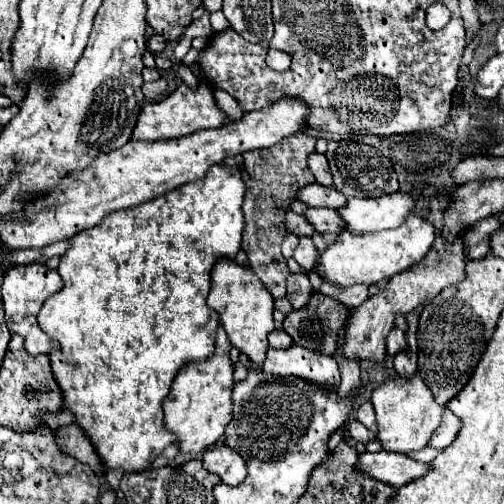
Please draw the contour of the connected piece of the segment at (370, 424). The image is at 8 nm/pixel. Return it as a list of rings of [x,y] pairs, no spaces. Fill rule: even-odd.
[[[365,401],[361,407],[359,407],[359,411],[357,411],[357,419],[369,429],[369,431],[377,431],[377,425],[375,425],[375,411],[373,411],[373,405],[371,405],[371,401]]]

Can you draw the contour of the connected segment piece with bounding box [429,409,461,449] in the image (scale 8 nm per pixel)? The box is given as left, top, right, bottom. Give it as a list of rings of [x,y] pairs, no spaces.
[[[445,409],[443,417],[441,417],[441,425],[439,425],[437,431],[433,433],[429,445],[431,445],[431,447],[437,447],[437,449],[451,445],[451,443],[455,441],[455,437],[457,437],[459,429],[461,429],[461,419],[459,419],[457,415],[453,415],[453,411]]]

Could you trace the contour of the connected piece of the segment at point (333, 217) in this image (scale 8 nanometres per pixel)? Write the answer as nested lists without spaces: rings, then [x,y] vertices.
[[[309,209],[307,219],[315,225],[315,231],[321,233],[341,233],[345,229],[345,221],[337,209]]]

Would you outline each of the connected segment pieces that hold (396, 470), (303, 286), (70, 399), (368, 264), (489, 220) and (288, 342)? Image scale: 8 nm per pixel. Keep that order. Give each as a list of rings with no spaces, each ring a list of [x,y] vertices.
[[[387,451],[377,453],[361,453],[359,455],[359,469],[369,473],[369,477],[375,477],[379,481],[385,481],[393,487],[407,485],[409,481],[427,475],[433,467],[429,463],[415,461],[407,455],[389,455]]]
[[[293,275],[289,277],[289,285],[287,285],[287,299],[295,309],[303,309],[307,307],[309,299],[311,299],[311,283],[307,279],[307,275]]]
[[[213,165],[201,181],[181,185],[181,187],[165,193],[165,197],[155,197],[153,201],[147,201],[145,205],[137,205],[133,209],[123,209],[121,213],[111,213],[109,217],[105,217],[105,221],[101,221],[101,225],[81,231],[69,239],[71,247],[67,249],[65,255],[61,255],[59,267],[57,267],[57,273],[61,275],[65,285],[61,291],[57,291],[53,297],[49,297],[43,303],[37,321],[51,339],[61,343],[59,351],[49,353],[51,369],[55,373],[57,383],[61,385],[61,391],[65,397],[65,407],[75,413],[77,423],[93,441],[93,445],[95,445],[97,453],[101,455],[103,463],[107,465],[107,469],[121,467],[125,473],[143,471],[167,445],[171,445],[175,441],[173,433],[169,433],[163,425],[161,403],[169,393],[171,381],[175,379],[175,375],[181,371],[183,365],[187,365],[191,361],[207,361],[215,353],[215,337],[217,337],[219,321],[217,321],[217,313],[213,313],[207,307],[205,299],[209,295],[211,269],[215,267],[215,263],[221,259],[235,259],[235,255],[241,251],[243,229],[245,229],[245,217],[243,217],[243,209],[241,209],[243,201],[245,201],[245,183],[241,179],[239,167]]]
[[[409,215],[409,221],[405,221],[397,229],[389,231],[377,231],[377,233],[363,233],[353,235],[349,231],[343,231],[321,255],[319,265],[315,267],[315,273],[337,287],[351,287],[351,285],[381,285],[389,277],[409,269],[413,263],[421,261],[425,253],[431,249],[435,239],[435,229],[425,219],[417,215]]]
[[[497,215],[485,217],[477,223],[471,225],[471,229],[465,235],[465,245],[467,245],[467,259],[481,259],[491,251],[491,235],[501,231],[501,219]]]
[[[275,329],[269,333],[269,345],[273,349],[289,349],[293,345],[293,339],[283,329]]]

